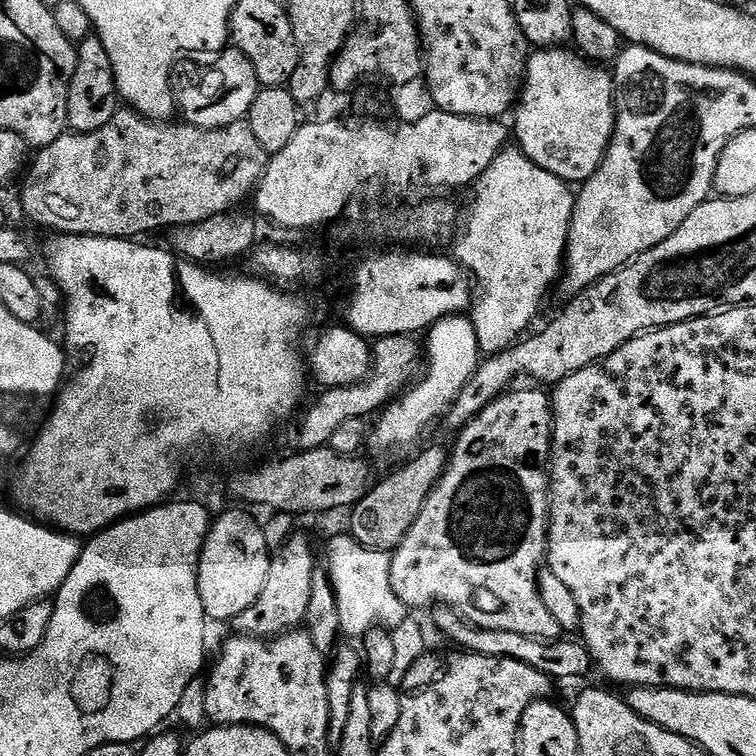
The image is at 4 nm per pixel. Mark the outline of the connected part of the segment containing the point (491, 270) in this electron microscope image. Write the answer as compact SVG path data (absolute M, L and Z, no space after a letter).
M523 163L510 165L508 172L489 170L476 181L476 197L456 240L454 259L475 281L470 319L485 357L512 347L533 327L531 324L548 296L548 287L561 279L564 254L568 250L568 231L576 205L573 189L554 174L541 170L537 164Z

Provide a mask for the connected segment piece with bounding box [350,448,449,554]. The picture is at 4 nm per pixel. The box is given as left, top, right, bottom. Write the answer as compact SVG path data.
M428 448L421 456L413 458L409 464L398 469L396 474L384 481L373 483L368 493L351 509L352 529L350 535L361 546L372 551L393 553L402 542L402 538L414 526L426 498L436 489L437 482L444 477L448 466L449 453L440 448Z

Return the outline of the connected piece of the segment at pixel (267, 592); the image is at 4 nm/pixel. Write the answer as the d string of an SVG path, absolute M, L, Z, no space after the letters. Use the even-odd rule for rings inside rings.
M296 530L285 542L270 562L270 574L266 574L266 583L262 585L262 594L258 602L230 622L231 627L242 636L271 638L283 632L299 629L308 619L310 610L310 586L314 586L314 574L318 570L316 552L312 549L312 540L306 533Z

